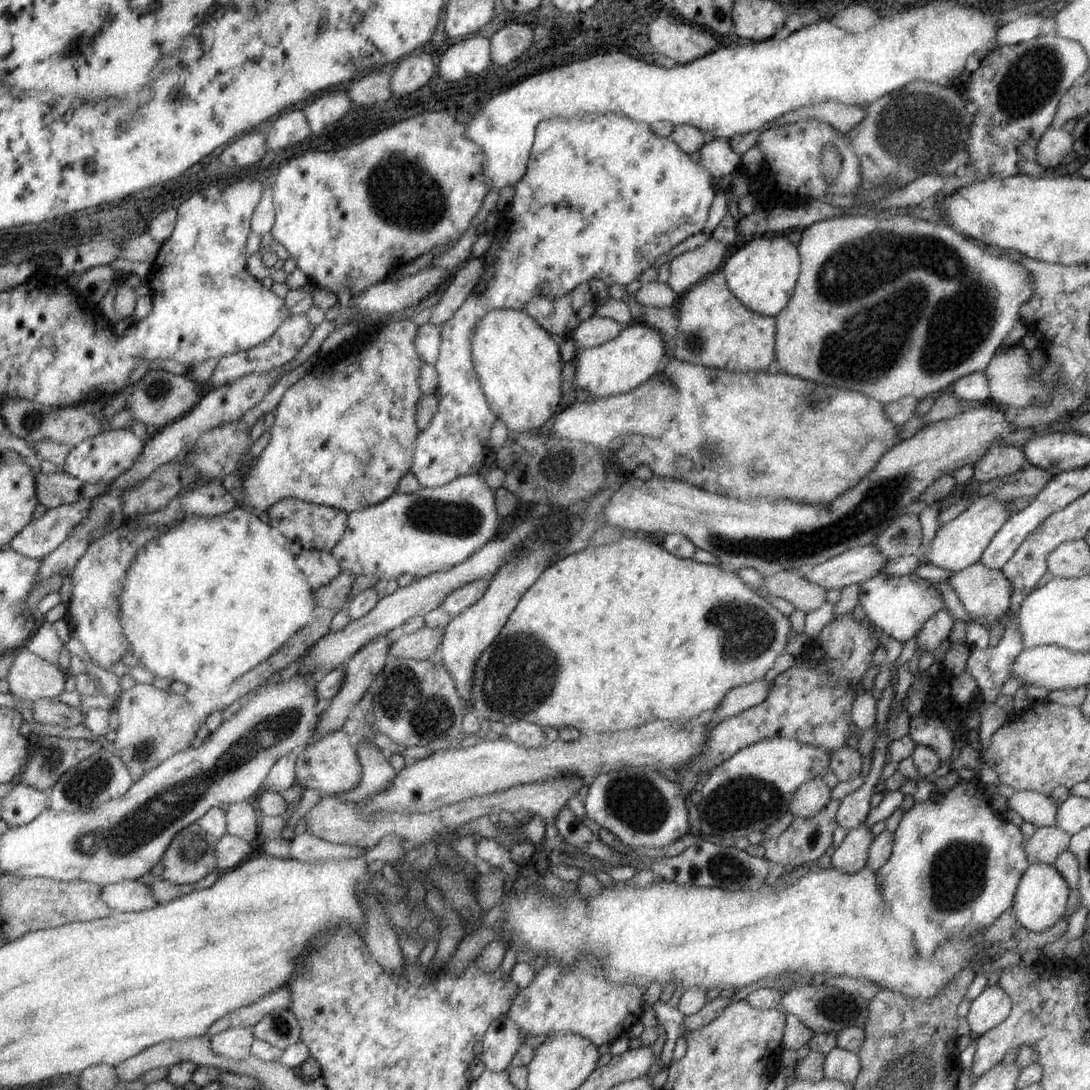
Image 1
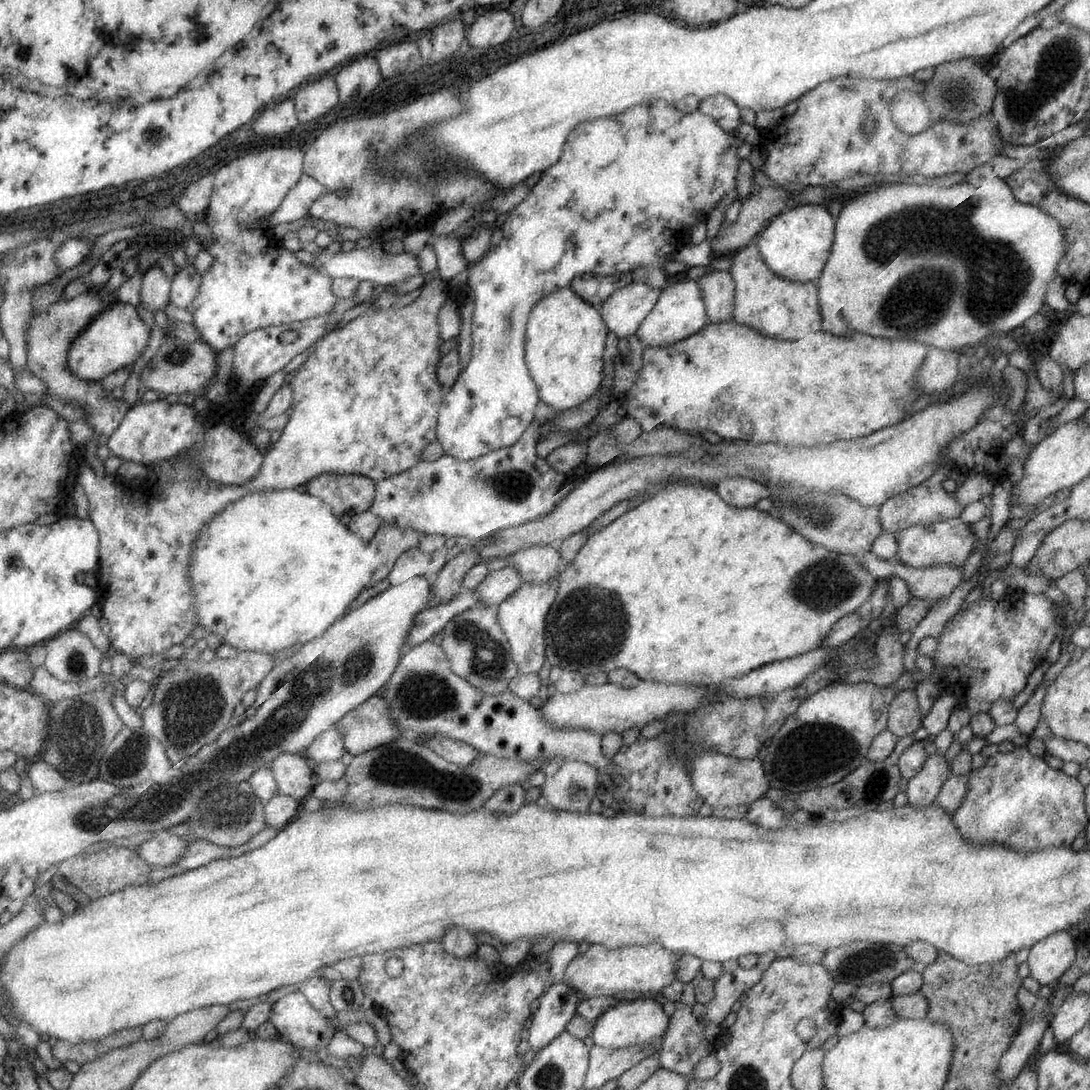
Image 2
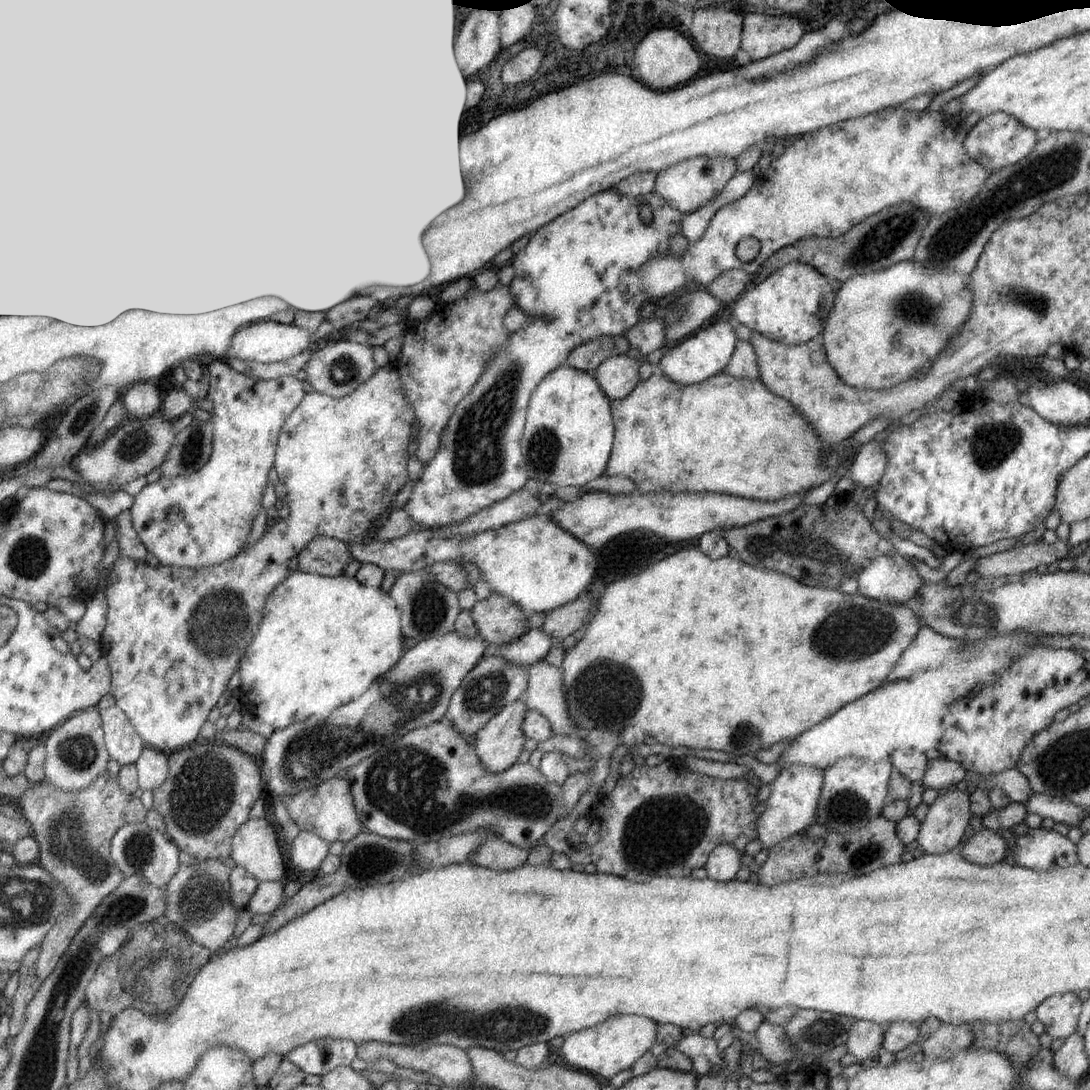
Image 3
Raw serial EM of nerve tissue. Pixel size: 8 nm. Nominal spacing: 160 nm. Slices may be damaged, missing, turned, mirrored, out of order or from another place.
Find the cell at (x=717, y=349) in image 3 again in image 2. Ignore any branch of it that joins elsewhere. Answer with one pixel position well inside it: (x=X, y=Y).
(x=679, y=312)

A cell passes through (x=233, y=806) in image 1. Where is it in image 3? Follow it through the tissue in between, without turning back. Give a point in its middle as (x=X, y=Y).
(x=257, y=848)

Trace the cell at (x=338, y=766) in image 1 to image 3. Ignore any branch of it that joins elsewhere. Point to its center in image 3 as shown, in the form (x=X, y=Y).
(x=329, y=810)

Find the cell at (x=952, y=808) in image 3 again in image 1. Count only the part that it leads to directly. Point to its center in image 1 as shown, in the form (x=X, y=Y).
(x=851, y=855)

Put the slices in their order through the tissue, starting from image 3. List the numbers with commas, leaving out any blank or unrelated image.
3, 2, 1

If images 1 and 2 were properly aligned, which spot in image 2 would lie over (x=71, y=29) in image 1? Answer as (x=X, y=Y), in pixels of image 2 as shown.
(x=107, y=1)

